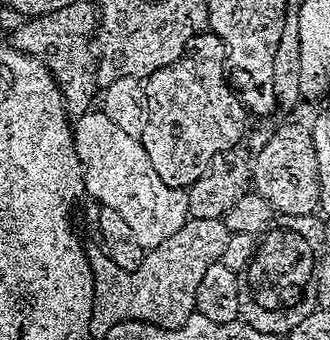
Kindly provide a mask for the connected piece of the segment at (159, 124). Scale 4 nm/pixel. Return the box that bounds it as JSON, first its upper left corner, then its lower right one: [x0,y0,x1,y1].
[138,30,246,189]

